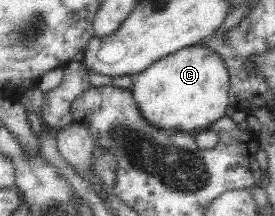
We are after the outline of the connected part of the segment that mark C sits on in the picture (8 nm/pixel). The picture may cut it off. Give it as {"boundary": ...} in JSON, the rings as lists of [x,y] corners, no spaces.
{"boundary":[[[202,42],[181,48],[173,54],[165,55],[161,60],[153,62],[151,66],[135,76],[135,82],[131,89],[141,114],[153,126],[158,126],[163,130],[170,128],[181,132],[203,131],[213,120],[225,115],[225,110],[229,105],[230,74],[221,56]]]}

